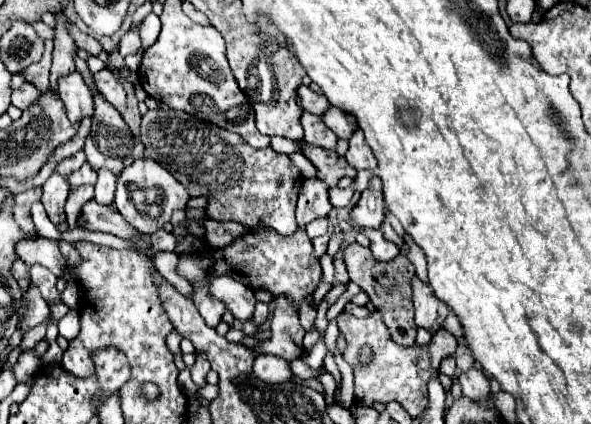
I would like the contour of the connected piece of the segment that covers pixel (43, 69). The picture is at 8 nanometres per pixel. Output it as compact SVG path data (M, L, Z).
M46 41L46 51L44 51L44 57L40 63L36 65L30 65L22 71L22 75L26 77L28 83L32 83L38 91L48 91L48 75L50 75L50 53L52 53L52 41Z

